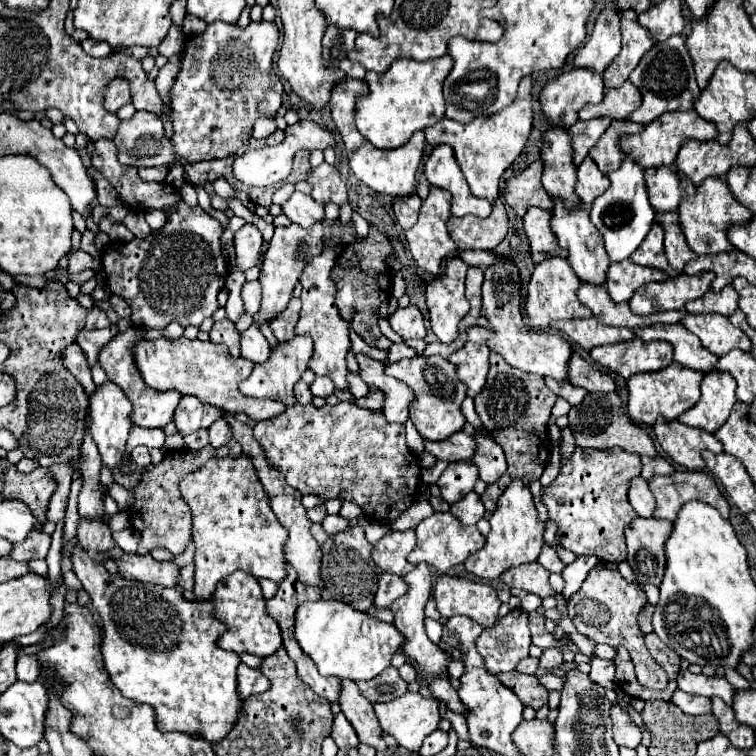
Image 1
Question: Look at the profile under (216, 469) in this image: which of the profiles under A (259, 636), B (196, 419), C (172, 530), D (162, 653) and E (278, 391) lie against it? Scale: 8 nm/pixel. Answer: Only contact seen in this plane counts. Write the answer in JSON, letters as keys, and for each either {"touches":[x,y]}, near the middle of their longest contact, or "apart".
{"A":{"touches":[231,574]},"B":"apart","C":{"touches":[191,472]},"D":{"touches":[203,600]},"E":"apart"}

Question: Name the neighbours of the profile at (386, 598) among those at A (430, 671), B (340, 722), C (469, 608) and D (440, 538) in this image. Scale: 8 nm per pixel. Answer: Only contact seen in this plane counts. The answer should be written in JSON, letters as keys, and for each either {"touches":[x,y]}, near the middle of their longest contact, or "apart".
{"A":{"touches":[403,594]},"B":"apart","C":"apart","D":"apart"}

